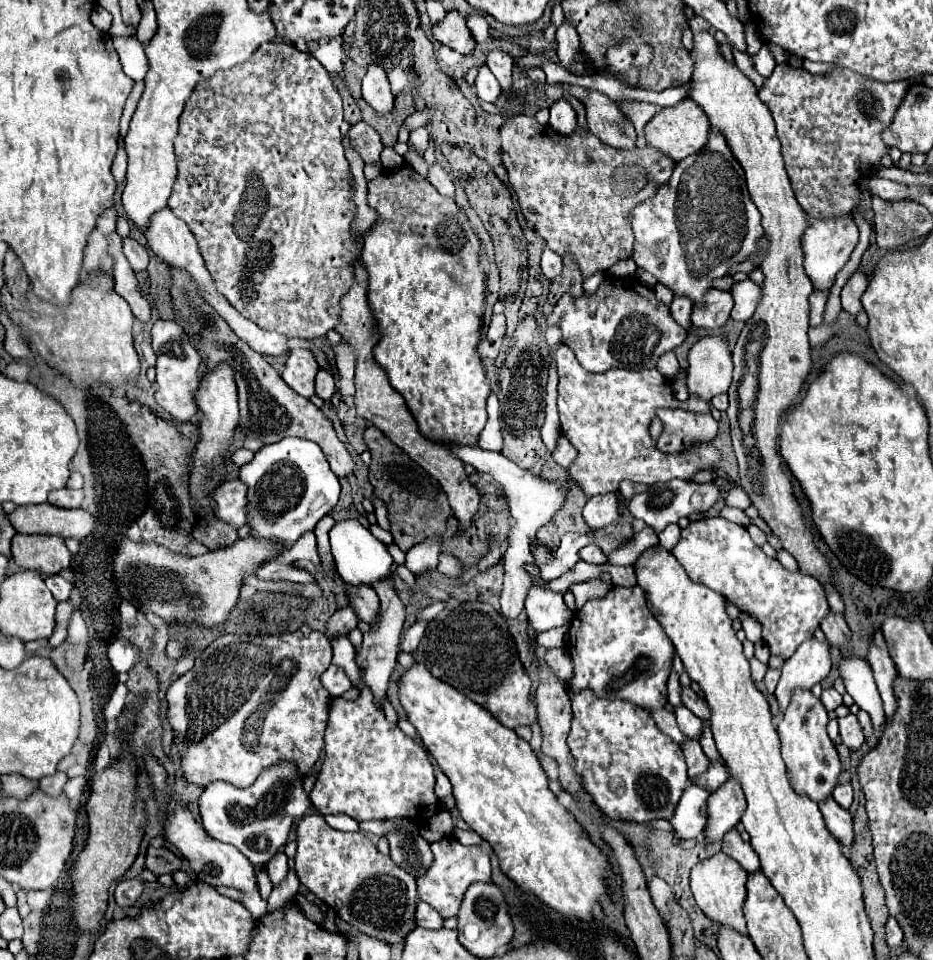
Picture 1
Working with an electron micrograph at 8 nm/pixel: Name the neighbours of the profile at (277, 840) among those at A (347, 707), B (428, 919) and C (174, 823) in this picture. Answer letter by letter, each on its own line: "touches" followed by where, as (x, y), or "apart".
A: touches (310, 801)
B: apart
C: touches (226, 843)

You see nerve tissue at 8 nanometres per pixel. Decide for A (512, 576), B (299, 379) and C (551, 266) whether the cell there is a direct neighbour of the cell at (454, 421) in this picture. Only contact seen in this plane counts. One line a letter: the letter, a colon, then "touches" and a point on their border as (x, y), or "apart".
A: touches (461, 445)
B: apart
C: apart

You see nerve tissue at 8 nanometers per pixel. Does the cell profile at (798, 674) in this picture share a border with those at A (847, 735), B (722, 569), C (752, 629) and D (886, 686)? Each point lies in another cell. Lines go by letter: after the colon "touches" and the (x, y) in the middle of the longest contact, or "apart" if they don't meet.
A: apart
B: touches (798, 647)
C: apart
D: apart

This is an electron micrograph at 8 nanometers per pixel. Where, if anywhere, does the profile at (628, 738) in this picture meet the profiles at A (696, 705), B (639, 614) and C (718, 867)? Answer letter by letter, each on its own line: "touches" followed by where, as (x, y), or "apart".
A: apart
B: touches (609, 698)
C: apart

